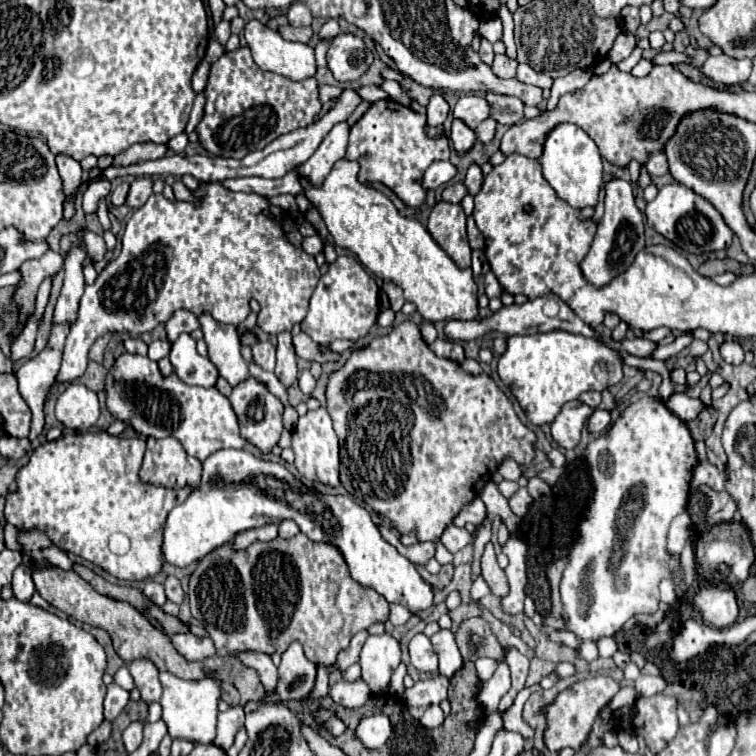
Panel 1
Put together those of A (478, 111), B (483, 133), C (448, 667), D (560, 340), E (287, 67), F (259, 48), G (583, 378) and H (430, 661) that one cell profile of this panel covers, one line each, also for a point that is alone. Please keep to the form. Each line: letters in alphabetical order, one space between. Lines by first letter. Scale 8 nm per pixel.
A
B
C
D G
E F
H

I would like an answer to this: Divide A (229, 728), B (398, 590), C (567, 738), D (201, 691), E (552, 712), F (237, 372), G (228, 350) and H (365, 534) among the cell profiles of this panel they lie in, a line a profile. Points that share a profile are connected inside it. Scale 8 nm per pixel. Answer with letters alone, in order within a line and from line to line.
A
B H
C E
D
F G

